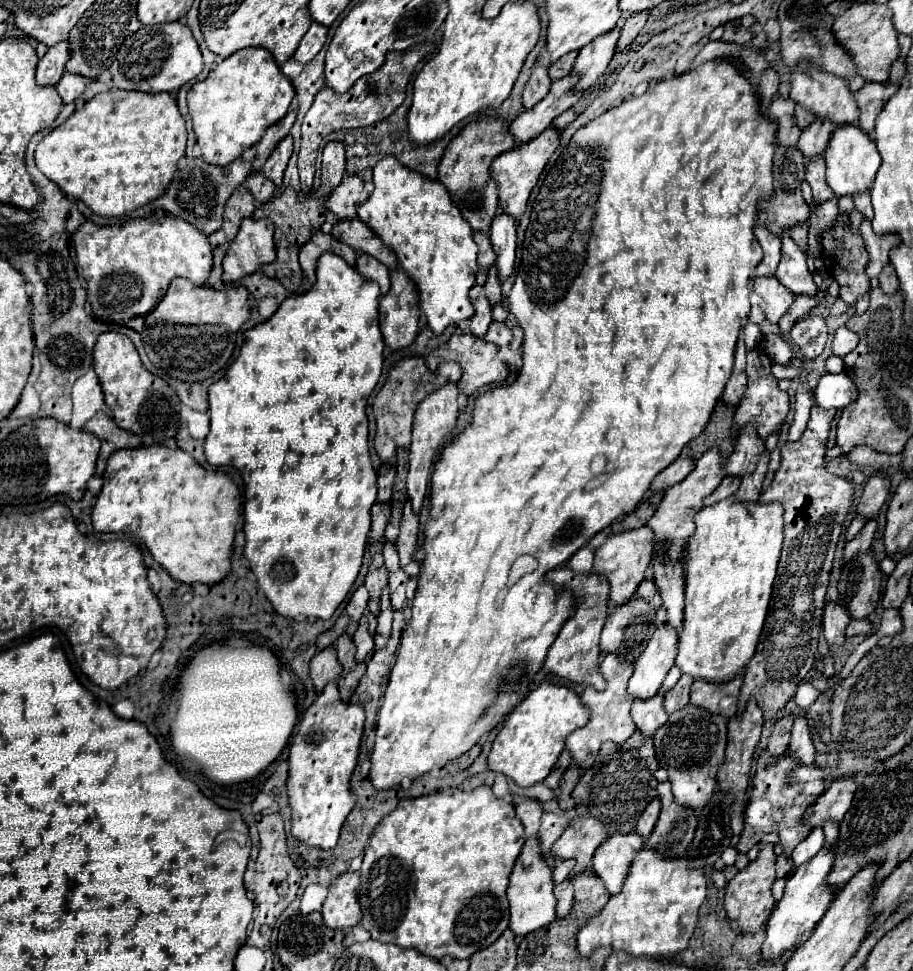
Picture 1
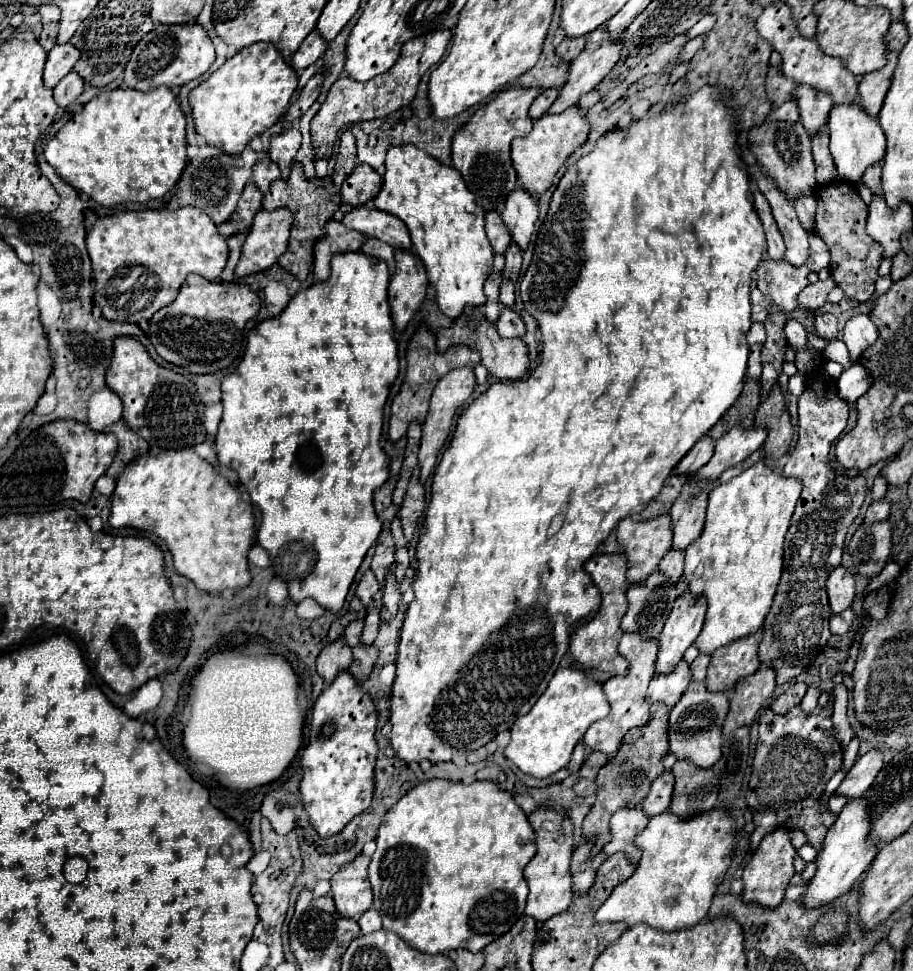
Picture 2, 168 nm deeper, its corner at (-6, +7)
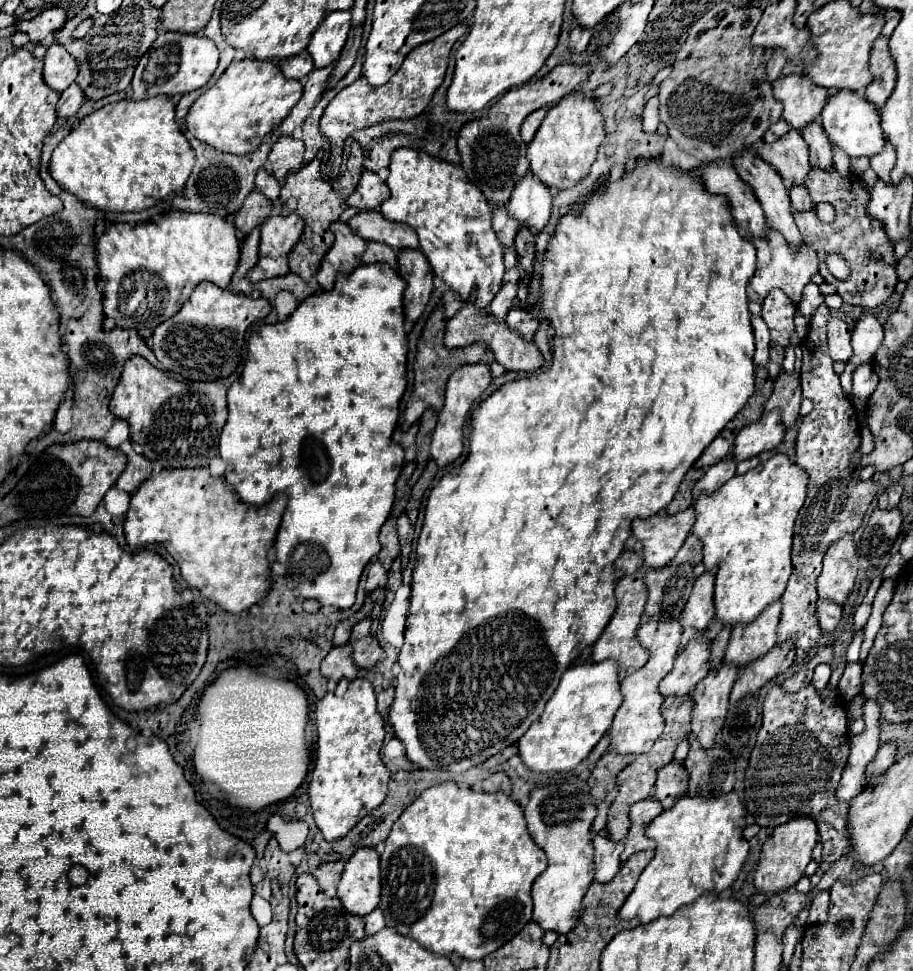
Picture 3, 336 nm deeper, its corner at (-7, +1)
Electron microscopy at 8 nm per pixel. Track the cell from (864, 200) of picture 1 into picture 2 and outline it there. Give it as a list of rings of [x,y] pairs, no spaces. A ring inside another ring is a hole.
[[[881,163],[879,165],[873,165],[871,169],[867,169],[867,173],[863,173],[863,183],[875,195],[883,195],[883,191],[881,191]]]

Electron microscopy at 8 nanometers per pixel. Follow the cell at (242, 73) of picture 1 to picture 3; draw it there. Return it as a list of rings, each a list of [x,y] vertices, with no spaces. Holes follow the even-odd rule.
[[[242,59],[230,63],[220,79],[192,103],[186,115],[186,127],[198,141],[204,141],[218,151],[246,155],[258,149],[260,139],[286,119],[292,107],[300,101],[300,95],[300,81],[286,79],[276,63]]]

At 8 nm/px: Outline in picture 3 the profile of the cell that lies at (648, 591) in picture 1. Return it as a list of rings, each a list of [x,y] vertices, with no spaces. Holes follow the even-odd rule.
[[[688,535],[688,539],[684,541],[682,549],[678,551],[678,555],[668,563],[668,565],[680,565],[680,563],[690,563],[690,565],[698,565],[702,561],[702,547],[700,541],[694,535]]]

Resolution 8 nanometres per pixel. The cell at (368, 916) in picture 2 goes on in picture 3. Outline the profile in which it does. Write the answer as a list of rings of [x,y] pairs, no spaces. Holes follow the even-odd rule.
[[[374,909],[370,915],[364,917],[364,923],[366,923],[366,935],[378,933],[380,929],[384,929],[384,915],[382,915],[382,911]]]

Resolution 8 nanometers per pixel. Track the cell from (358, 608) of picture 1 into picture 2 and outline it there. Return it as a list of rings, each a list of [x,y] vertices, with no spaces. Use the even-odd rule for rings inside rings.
[[[367,569],[367,571],[365,571],[365,575],[361,577],[359,585],[357,585],[357,593],[355,593],[355,595],[361,599],[361,603],[363,603],[363,605],[367,605],[367,603],[371,601],[371,597],[373,597],[377,591],[379,591],[377,577],[375,577],[375,573],[373,573],[371,569]]]

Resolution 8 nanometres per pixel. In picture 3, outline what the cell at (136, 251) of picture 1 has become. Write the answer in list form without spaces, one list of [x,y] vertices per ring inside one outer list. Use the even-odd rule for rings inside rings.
[[[184,211],[168,212],[158,221],[111,224],[96,243],[96,263],[100,279],[104,281],[104,315],[112,317],[116,327],[136,329],[144,339],[150,339],[154,327],[172,317],[200,281],[210,281],[222,289],[228,287],[240,259],[240,243],[234,231],[236,229],[220,215]],[[178,249],[180,255],[188,259],[188,265],[170,265],[170,257],[178,259]]]

